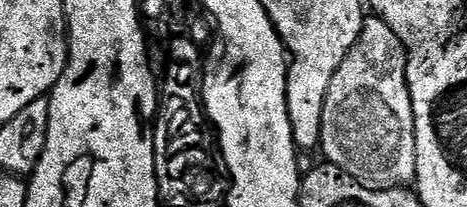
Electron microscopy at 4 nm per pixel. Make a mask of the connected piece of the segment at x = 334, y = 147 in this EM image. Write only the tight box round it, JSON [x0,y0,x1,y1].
[319,16,417,190]

